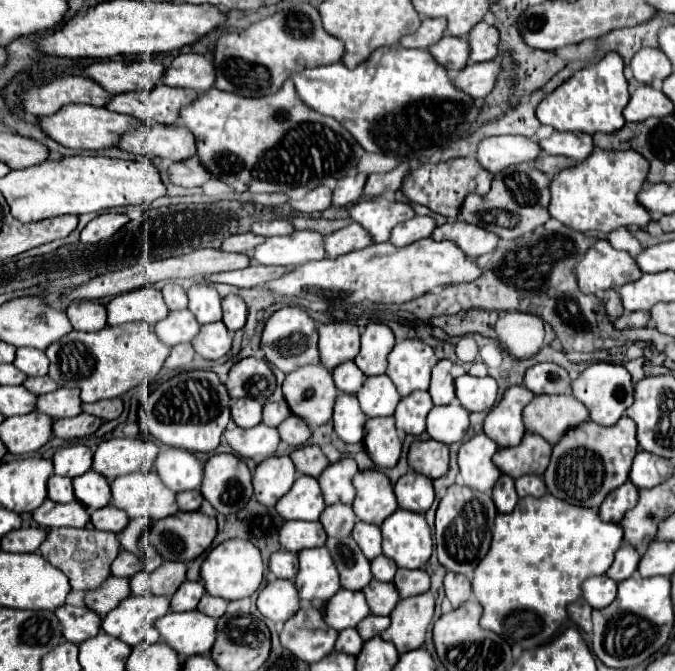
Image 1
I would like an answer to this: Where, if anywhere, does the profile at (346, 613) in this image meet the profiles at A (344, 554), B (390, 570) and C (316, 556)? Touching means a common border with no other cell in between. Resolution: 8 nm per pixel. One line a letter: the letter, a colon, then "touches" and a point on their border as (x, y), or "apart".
A: touches (351, 589)
B: apart
C: touches (331, 597)

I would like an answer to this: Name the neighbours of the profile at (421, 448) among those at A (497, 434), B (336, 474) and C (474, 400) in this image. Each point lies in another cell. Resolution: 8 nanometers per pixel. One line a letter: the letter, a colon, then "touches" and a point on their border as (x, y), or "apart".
A: apart
B: apart
C: apart

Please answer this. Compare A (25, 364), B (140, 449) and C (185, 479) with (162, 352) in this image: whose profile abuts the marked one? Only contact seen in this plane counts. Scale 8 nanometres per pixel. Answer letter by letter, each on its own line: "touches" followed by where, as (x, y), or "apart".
A: touches (48, 361)
B: apart
C: apart

